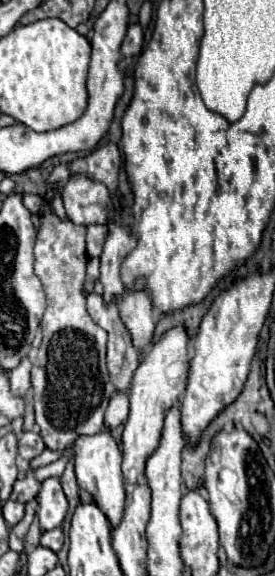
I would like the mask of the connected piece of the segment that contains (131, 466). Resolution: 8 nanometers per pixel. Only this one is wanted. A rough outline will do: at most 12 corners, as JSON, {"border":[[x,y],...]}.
{"border":[[189,336],[145,350],[121,434],[123,482],[145,476],[165,414],[187,386]]}

